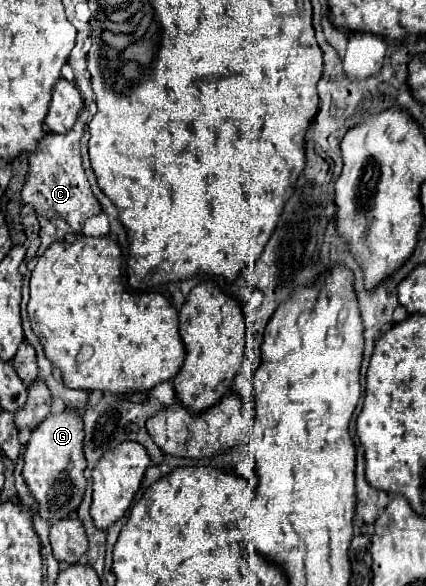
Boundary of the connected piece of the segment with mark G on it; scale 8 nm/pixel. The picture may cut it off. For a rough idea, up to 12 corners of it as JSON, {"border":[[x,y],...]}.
{"border":[[75,409],[33,429],[23,479],[39,517],[81,505],[83,421]]}

